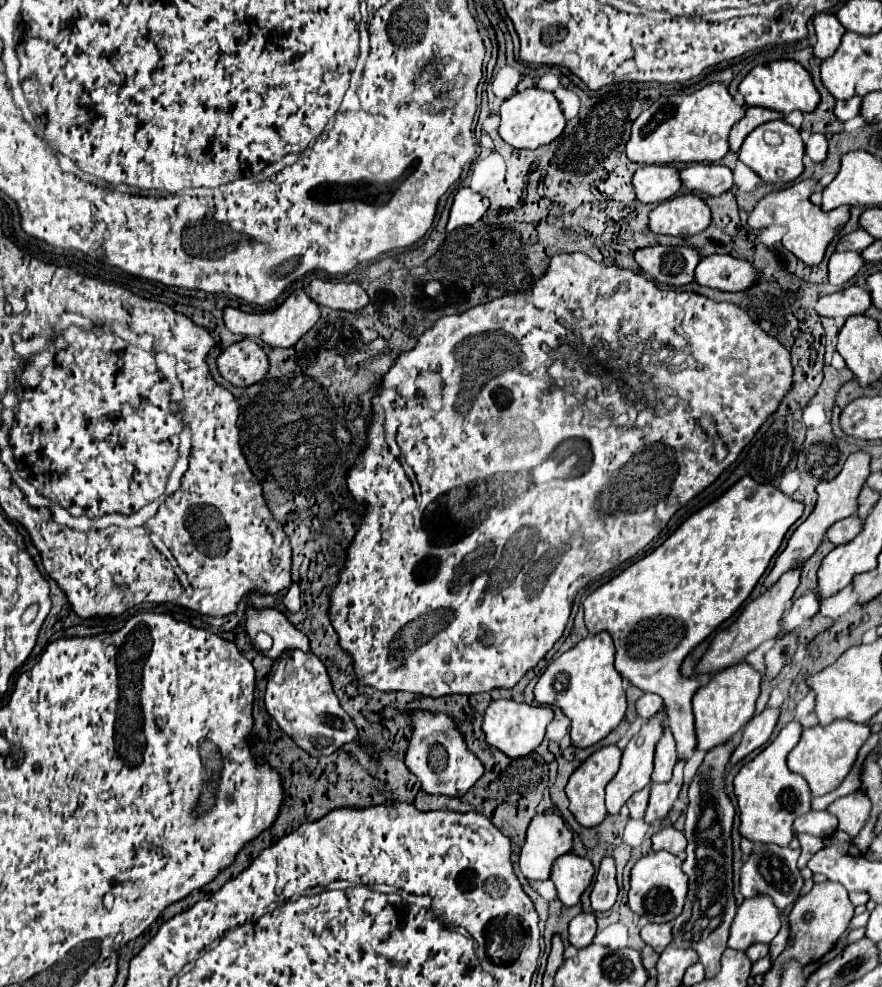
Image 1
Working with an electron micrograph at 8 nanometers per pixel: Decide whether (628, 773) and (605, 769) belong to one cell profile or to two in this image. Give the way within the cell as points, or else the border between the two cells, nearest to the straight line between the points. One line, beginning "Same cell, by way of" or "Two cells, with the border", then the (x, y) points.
Two cells, with the border (608, 815), (605, 802), (606, 787), (607, 784), (611, 783), (611, 780), (613, 780), (615, 774), (619, 771), (620, 763), (622, 760), (622, 752)

